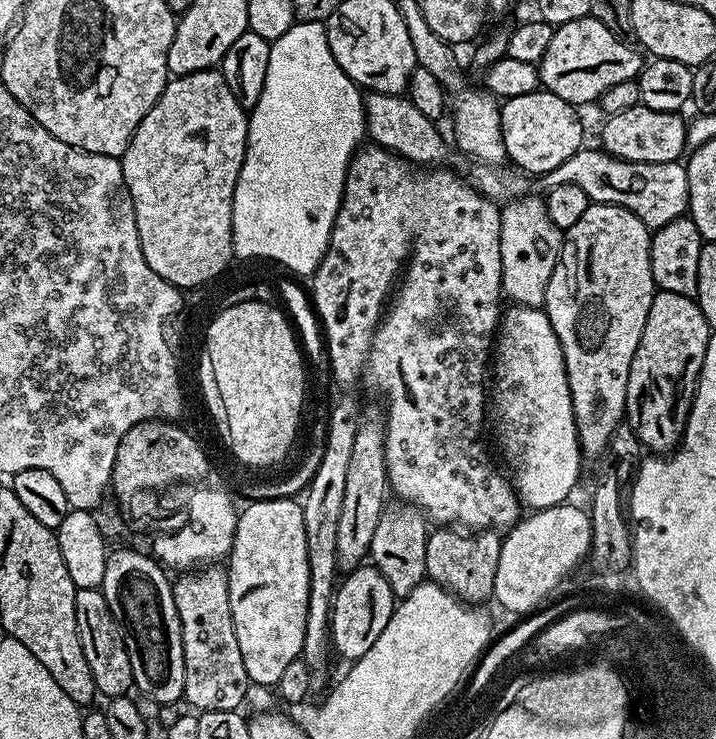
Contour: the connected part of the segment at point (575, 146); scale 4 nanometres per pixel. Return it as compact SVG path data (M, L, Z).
M537 90L503 101L500 117L507 159L513 160L517 164L513 165L524 174L554 171L579 151L586 140L576 108L555 96L553 92Z

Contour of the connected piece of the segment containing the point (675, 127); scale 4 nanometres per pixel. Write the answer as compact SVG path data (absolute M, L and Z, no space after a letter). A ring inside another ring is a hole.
M638 103L630 110L622 110L622 114L607 117L598 133L598 140L601 140L599 143L605 152L618 159L630 162L674 162L680 160L689 147L688 124L682 116L679 111L652 110Z

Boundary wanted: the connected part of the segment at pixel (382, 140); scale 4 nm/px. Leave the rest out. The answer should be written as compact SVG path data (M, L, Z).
M371 90L362 96L366 113L366 128L373 145L386 148L390 152L403 156L405 160L417 166L440 166L444 157L444 146L449 141L440 135L437 121L426 118L418 111L418 106L407 95L382 94Z

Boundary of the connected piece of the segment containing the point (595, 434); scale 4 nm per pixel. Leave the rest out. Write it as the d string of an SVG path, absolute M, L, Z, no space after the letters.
M589 203L586 214L582 214L574 226L567 228L563 237L560 261L554 266L554 274L546 286L542 307L548 313L550 326L554 326L554 334L558 334L558 342L562 346L581 453L588 455L589 452L599 457L609 451L612 435L625 419L630 362L646 326L650 302L658 291L650 262L652 232L637 216L630 214L630 210L620 205Z

